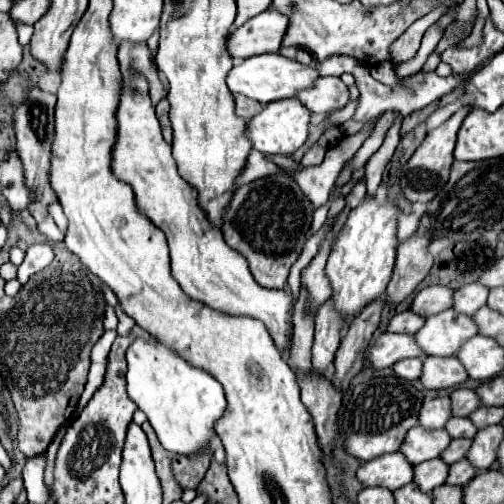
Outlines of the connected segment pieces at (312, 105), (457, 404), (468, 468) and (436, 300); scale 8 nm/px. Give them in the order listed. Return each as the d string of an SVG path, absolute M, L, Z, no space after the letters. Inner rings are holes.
M318 77L312 89L302 89L296 99L312 113L332 113L348 103L348 87L340 77Z
M456 389L450 395L450 399L452 399L452 415L456 417L468 417L470 413L476 411L476 407L482 407L478 393L472 389Z
M468 459L450 465L450 475L448 475L450 485L464 487L464 485L468 485L468 481L472 481L472 477L476 477L476 469L472 469L472 465L468 465Z
M444 285L426 287L414 297L414 303L410 309L422 317L436 315L436 313L452 307L452 293L454 293L454 289L444 287Z

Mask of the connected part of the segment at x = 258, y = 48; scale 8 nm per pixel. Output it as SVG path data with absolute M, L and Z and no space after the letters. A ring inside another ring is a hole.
M266 9L254 19L246 21L240 29L232 31L226 39L226 49L232 59L248 59L260 53L276 53L288 29L288 17Z

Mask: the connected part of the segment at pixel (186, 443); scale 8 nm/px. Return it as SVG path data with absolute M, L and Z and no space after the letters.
M138 337L126 351L128 395L154 427L164 449L192 455L208 449L214 423L226 409L222 385L204 369L190 365L156 337Z

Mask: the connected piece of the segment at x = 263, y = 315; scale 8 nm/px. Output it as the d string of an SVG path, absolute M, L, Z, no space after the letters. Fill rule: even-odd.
M138 73L130 83L122 83L120 103L116 109L116 143L112 149L112 173L128 183L136 195L136 203L146 217L164 231L170 247L172 275L182 291L192 299L230 315L246 315L266 325L278 349L286 353L290 345L292 323L288 311L292 307L290 291L272 291L260 287L250 275L246 259L230 249L222 233L212 227L198 207L196 191L180 177L178 165L172 157L172 147L164 141L154 105L148 97L148 81Z

